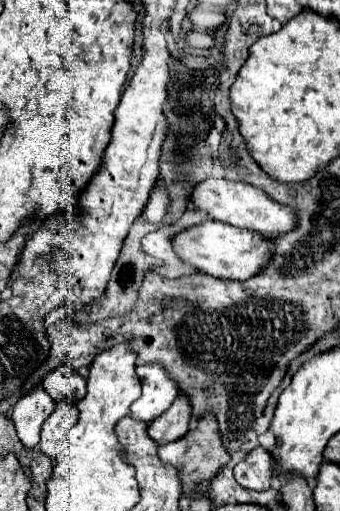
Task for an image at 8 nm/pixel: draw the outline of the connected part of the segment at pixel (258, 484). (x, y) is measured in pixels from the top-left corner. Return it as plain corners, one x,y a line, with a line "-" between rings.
256,446
248,452
248,456
234,466
234,478
238,478
238,484
250,490
268,490
272,480
272,460
270,454

